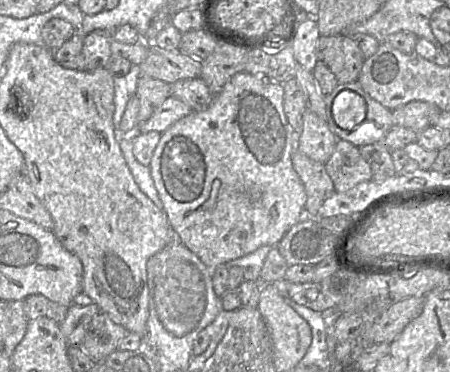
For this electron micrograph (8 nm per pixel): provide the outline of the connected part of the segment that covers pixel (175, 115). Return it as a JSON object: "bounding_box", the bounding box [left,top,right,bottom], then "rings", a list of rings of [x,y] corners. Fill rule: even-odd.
{"bounding_box":[136,96,192,133],"rings":[[[170,96],[147,121],[139,124],[136,131],[138,133],[151,131],[164,133],[173,124],[188,116],[191,112],[192,110],[189,106],[174,96]]]}

